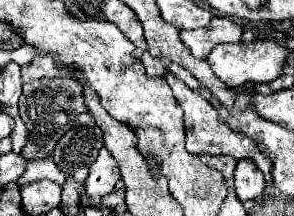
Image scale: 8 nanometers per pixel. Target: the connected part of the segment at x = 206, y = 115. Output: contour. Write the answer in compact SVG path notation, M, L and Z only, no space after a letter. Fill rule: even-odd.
M167 73L165 79L167 79L167 83L169 83L169 87L171 87L171 91L173 91L173 95L175 95L177 103L179 103L179 107L183 109L185 135L187 135L187 143L185 145L187 145L189 153L195 153L195 155L199 155L199 153L211 153L211 155L227 153L227 155L235 157L237 161L239 159L253 159L255 165L263 171L265 179L271 183L271 161L269 161L269 157L261 151L261 147L255 141L251 141L245 135L235 133L227 123L223 123L219 119L219 113L209 105L209 101L205 97L201 97L197 91L191 91L183 81L173 77L173 73Z

